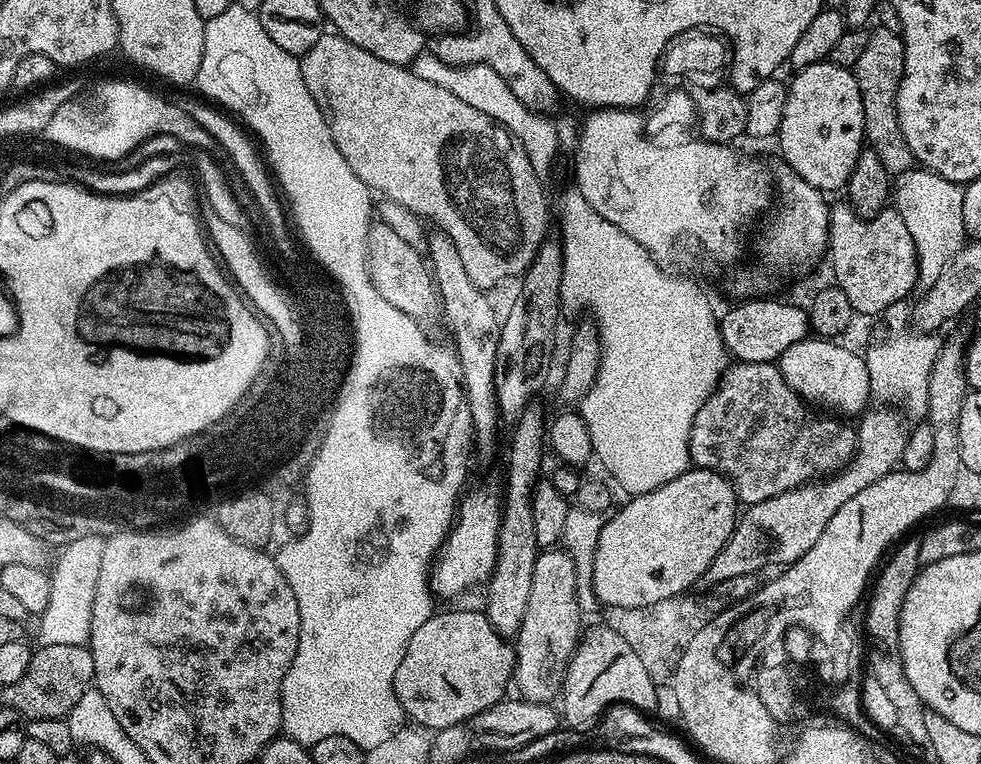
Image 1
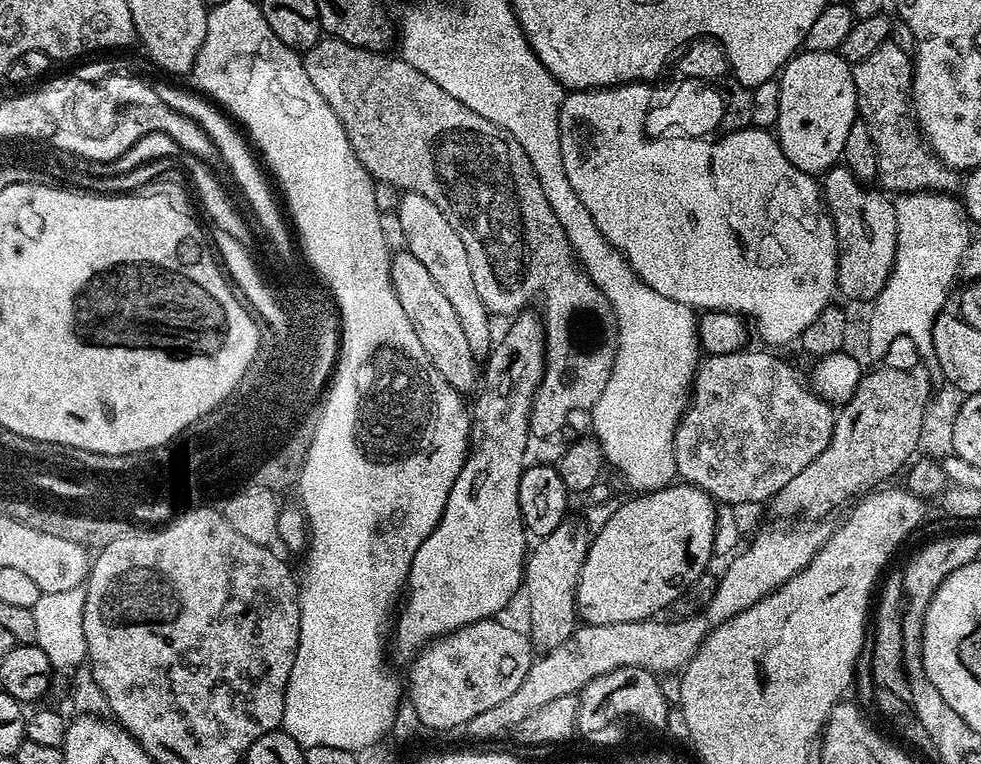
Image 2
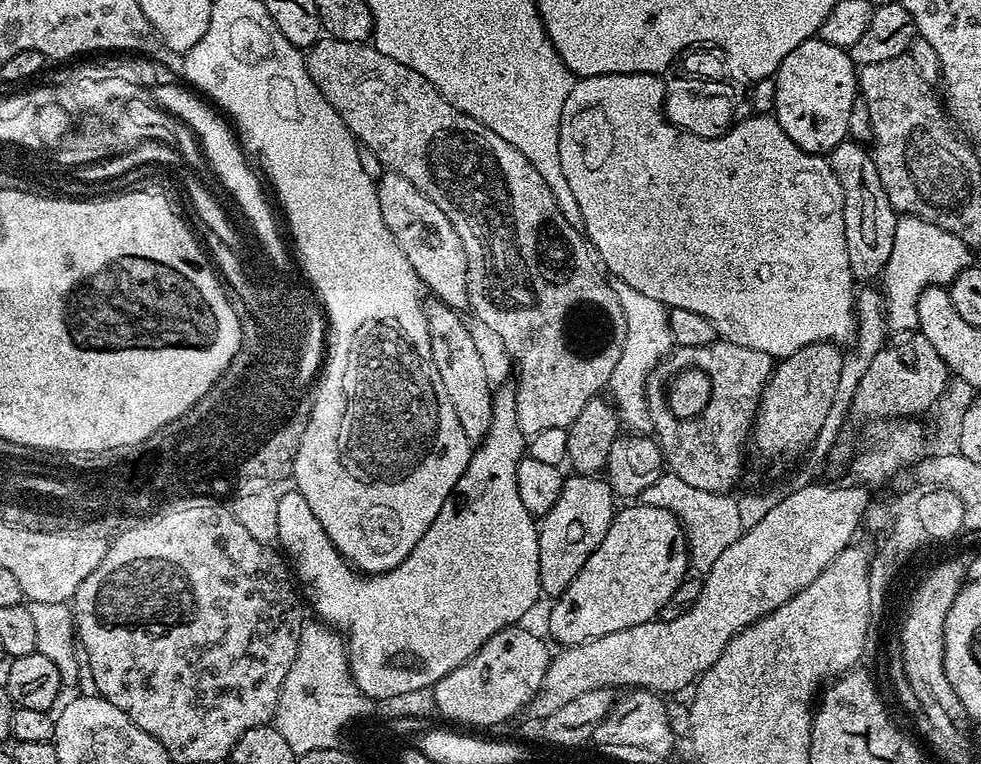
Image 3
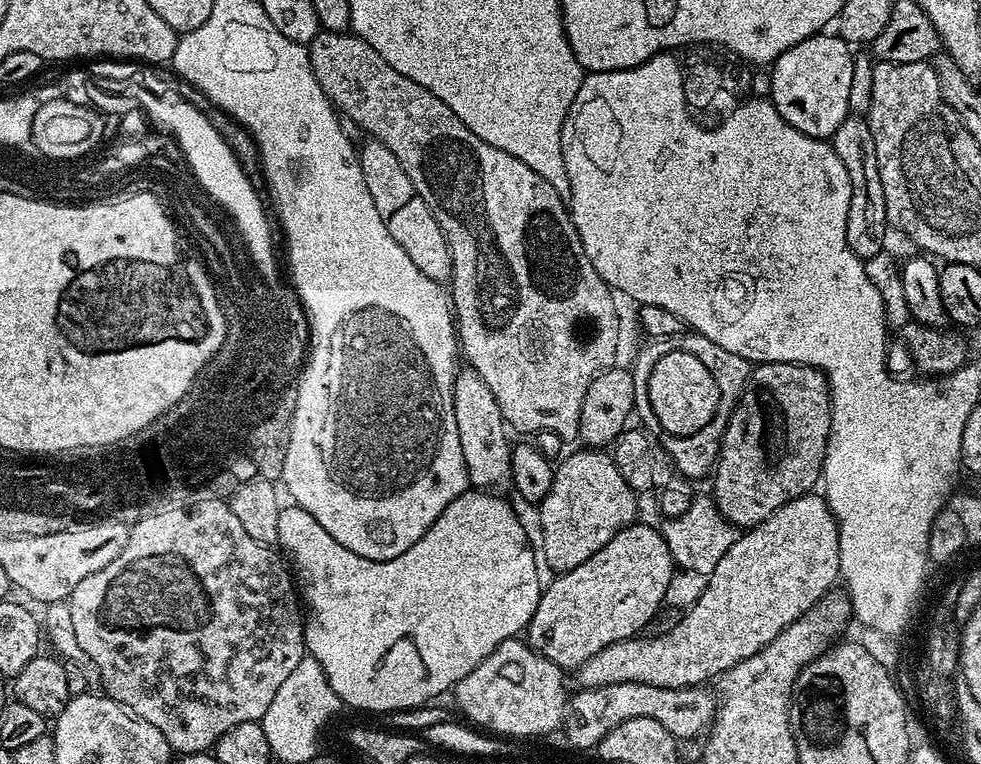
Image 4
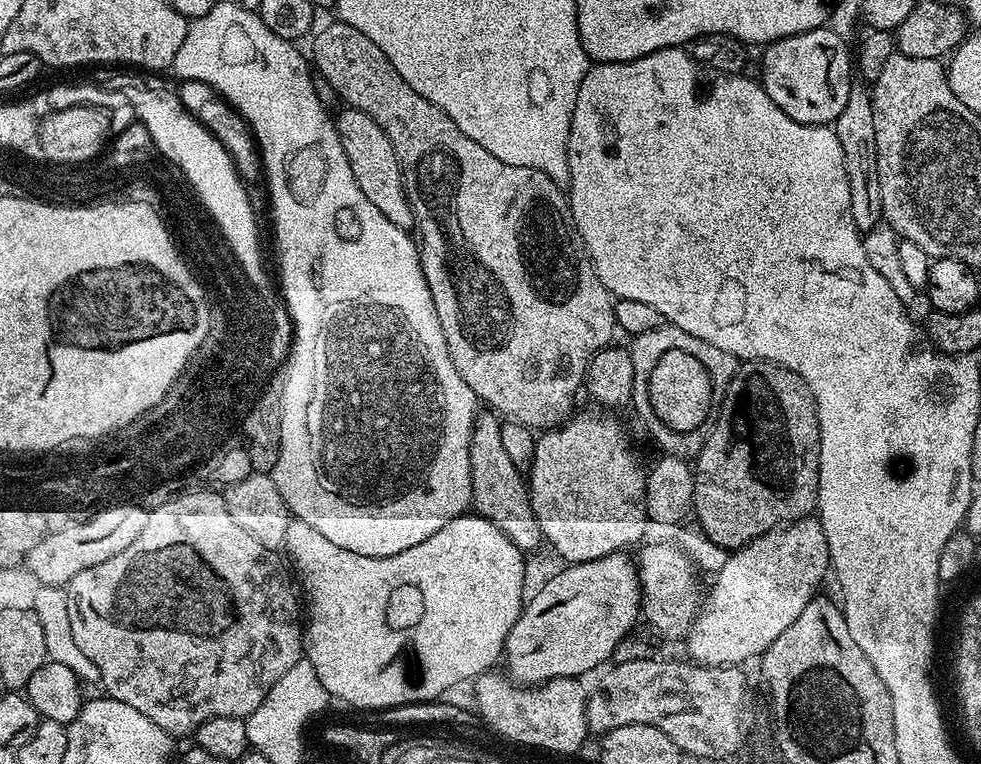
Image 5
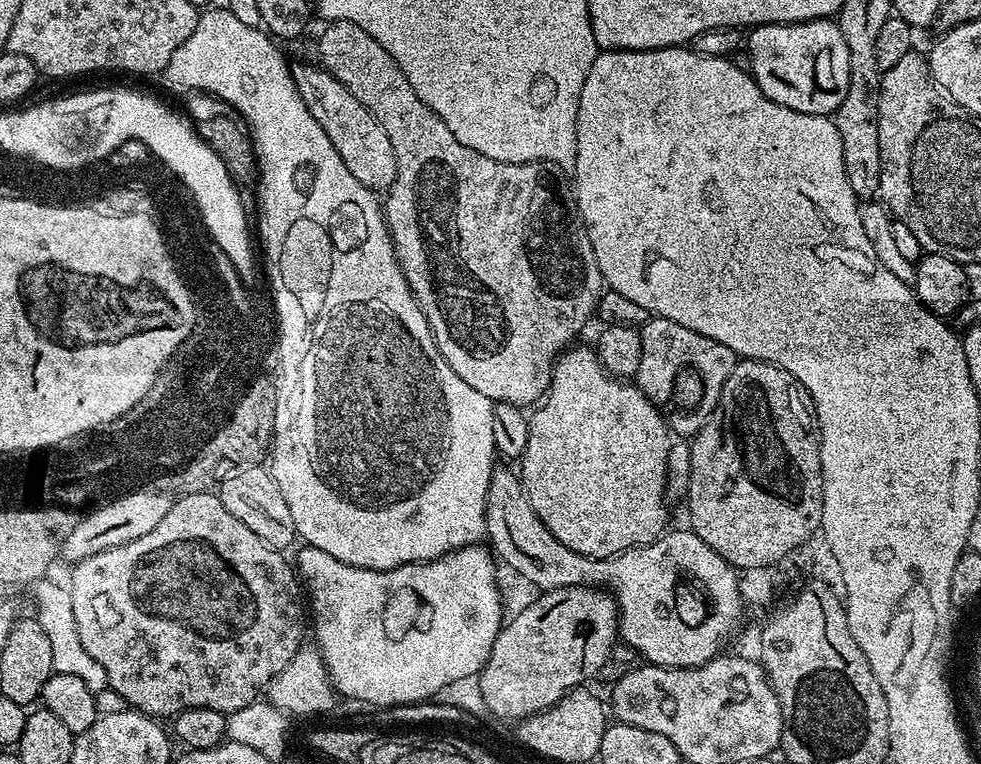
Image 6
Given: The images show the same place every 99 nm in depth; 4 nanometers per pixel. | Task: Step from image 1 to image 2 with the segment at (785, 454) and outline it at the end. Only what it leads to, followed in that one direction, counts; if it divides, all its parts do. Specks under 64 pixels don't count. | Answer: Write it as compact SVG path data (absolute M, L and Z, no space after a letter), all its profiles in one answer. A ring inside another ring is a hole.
M741 350L739 352L731 352L730 354L718 354L717 356L708 356L707 358L701 359L694 377L694 383L690 389L691 396L685 407L684 415L680 417L680 424L676 428L676 437L674 438L674 458L676 459L676 474L677 477L685 484L692 484L696 488L703 490L707 496L711 496L713 500L719 502L724 506L739 506L738 504L760 504L763 502L771 501L774 494L778 494L778 490L782 490L782 486L786 486L786 482L790 482L790 478L794 478L794 474L799 474L801 470L806 470L806 466L810 466L810 462L814 462L814 458L818 458L818 454L822 454L822 450L826 450L826 446L830 446L830 438L834 434L834 422L836 421L836 412L834 411L833 405L827 400L821 400L816 395L815 391L807 383L804 384L796 377L796 372L783 360L780 356L775 356L775 351L764 350L768 352L748 352L749 350Z

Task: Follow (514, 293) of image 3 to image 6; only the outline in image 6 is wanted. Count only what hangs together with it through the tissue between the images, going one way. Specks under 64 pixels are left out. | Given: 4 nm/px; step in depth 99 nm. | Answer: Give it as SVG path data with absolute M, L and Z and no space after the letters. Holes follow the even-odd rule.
M334 20L325 28L328 29L318 36L320 41L318 56L323 67L328 69L331 76L338 78L338 82L342 82L342 86L346 86L346 90L350 90L350 94L354 94L358 102L362 102L362 106L366 106L366 110L370 110L370 114L378 118L378 122L382 122L382 130L386 130L386 135L390 138L390 146L394 146L396 181L392 183L390 189L392 197L388 201L386 199L383 201L382 211L385 220L388 221L388 232L392 236L396 260L400 264L413 298L418 302L430 326L432 337L442 358L446 358L450 370L454 370L454 374L458 374L458 378L462 378L466 386L478 390L478 394L486 394L486 398L490 398L493 402L521 406L535 405L544 399L544 393L547 392L552 381L552 367L556 365L560 353L575 341L572 339L587 326L588 319L593 319L596 304L606 288L604 278L598 270L598 262L594 258L594 250L590 246L590 238L586 234L584 223L580 220L580 211L576 208L576 193L573 185L569 181L568 184L564 181L567 180L565 173L560 171L557 164L494 162L494 158L486 158L486 154L478 154L478 150L470 150L470 146L462 146L462 142L458 142L458 138L450 134L446 122L442 122L442 118L438 118L438 114L434 114L434 110L430 110L430 106L426 106L426 102L422 102L422 98L414 94L414 86L410 86L402 70L398 70L398 62L394 62L394 58L390 58L390 54L386 54L386 50L382 50L382 46L378 46L378 42L374 42L374 38L366 34L366 30L362 30L362 26L354 26L354 22Z

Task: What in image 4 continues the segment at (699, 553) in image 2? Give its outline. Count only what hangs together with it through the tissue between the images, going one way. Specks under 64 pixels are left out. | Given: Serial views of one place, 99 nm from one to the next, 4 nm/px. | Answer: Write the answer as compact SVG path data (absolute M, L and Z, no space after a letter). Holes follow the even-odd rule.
M637 522L623 528L598 554L586 558L582 566L574 570L559 573L552 585L545 587L540 594L538 610L526 629L526 643L550 662L565 670L575 670L580 665L594 658L598 650L614 642L630 640L641 635L640 632L656 616L668 587L672 584L674 563L671 552L664 541L664 533L659 527L651 528L648 524Z

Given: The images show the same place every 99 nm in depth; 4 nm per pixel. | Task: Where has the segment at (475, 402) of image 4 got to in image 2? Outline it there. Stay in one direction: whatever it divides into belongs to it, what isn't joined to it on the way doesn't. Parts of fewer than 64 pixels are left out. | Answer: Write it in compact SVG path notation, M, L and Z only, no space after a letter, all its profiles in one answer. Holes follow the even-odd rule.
M400 250L400 253L392 256L390 275L390 283L396 291L396 307L403 319L405 316L409 320L407 323L418 336L418 342L422 342L422 350L426 350L426 358L434 370L438 370L438 374L442 374L442 378L446 378L446 382L454 386L456 392L471 393L478 384L478 360L470 350L470 342L466 342L466 334L458 323L458 314L454 314L454 306L450 306L442 290L438 290L426 266L422 266L422 262L418 262L418 258L406 250Z

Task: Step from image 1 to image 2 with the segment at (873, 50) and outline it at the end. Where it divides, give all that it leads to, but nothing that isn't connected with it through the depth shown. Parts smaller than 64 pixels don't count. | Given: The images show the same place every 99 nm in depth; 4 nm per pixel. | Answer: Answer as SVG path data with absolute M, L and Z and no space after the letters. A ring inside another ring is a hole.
M889 42L878 46L878 50L862 58L862 62L852 65L856 110L859 119L870 130L870 138L874 138L874 146L878 150L878 184L881 189L892 194L952 194L961 187L961 177L946 167L929 148L912 111L913 63L911 55L903 53L898 46Z

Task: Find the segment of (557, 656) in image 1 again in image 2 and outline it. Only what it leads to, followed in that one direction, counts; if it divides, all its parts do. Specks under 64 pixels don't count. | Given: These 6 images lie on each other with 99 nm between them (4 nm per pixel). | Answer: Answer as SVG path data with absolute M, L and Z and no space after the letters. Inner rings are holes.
M565 518L550 534L539 537L531 545L530 551L524 561L523 595L528 595L528 624L532 627L530 639L537 649L547 650L556 644L566 642L570 634L578 627L578 613L576 611L576 587L578 578L582 574L582 566L586 562L586 554L590 543L590 529L586 523Z

